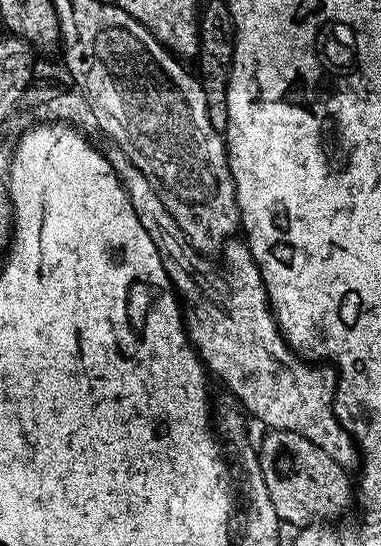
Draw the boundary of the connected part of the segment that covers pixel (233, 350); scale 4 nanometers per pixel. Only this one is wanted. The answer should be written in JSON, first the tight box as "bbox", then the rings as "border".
{"bbox":[108,150,360,469],"border":[[[120,150],[111,151],[108,159],[126,188],[136,210],[136,218],[140,218],[140,226],[144,226],[144,230],[148,230],[148,238],[156,242],[164,270],[184,301],[186,334],[202,357],[202,363],[226,383],[227,390],[239,400],[237,403],[251,417],[254,415],[263,424],[263,429],[300,434],[308,438],[308,442],[320,446],[320,450],[324,450],[324,454],[331,456],[341,468],[353,469],[353,464],[355,467],[360,460],[358,445],[334,413],[337,371],[322,364],[310,365],[306,361],[309,359],[303,358],[286,343],[274,319],[264,278],[245,239],[226,241],[224,253],[230,284],[226,280],[218,280],[217,270],[206,261],[209,259],[205,255],[194,251],[180,226],[176,226],[176,218],[168,214],[164,202],[160,202],[145,174],[136,170],[133,162]]]}

